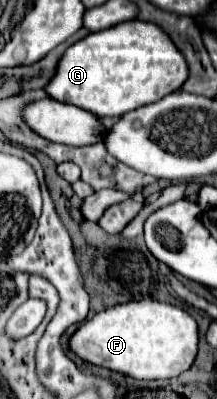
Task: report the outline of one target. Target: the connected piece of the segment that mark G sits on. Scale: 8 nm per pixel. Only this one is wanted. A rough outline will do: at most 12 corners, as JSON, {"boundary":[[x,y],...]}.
{"boundary":[[153,23],[89,33],[45,93],[99,117],[173,93],[187,63]]}

